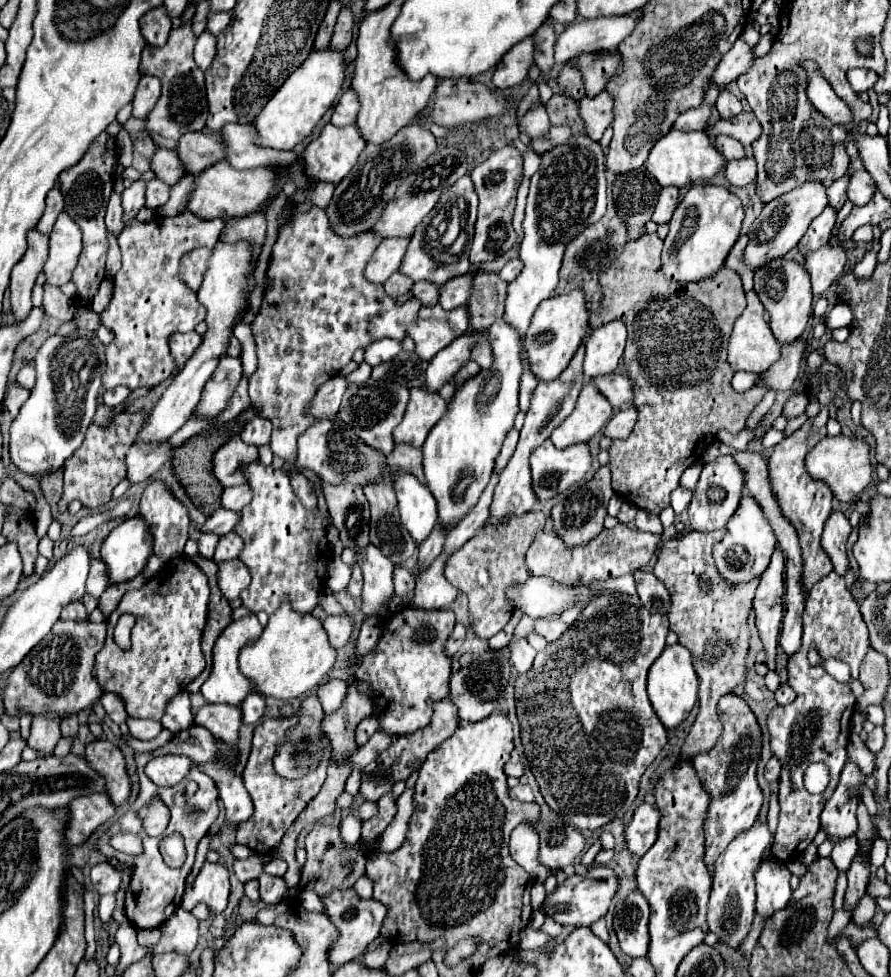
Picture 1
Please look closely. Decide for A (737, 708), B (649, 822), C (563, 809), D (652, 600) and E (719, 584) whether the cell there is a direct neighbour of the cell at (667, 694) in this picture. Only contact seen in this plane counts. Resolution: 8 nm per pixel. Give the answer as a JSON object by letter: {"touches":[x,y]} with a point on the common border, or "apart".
{"A":"apart","B":"apart","C":{"touches":[647,693]},"D":"apart","E":{"touches":[692,667]}}

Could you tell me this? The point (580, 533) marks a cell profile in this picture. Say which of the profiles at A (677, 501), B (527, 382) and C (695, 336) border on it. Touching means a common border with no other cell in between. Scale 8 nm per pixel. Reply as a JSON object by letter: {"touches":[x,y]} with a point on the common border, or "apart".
{"A":"apart","B":"apart","C":{"touches":[610,479]}}

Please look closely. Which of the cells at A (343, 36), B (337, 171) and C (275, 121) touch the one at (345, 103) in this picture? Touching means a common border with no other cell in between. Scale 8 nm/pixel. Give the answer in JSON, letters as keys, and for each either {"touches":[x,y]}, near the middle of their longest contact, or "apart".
{"A":"apart","B":{"touches":[340,126]},"C":{"touches":[339,95]}}

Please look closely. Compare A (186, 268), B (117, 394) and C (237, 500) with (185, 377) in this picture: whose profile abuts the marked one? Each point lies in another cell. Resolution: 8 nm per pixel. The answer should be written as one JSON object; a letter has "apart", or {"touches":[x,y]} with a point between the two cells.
{"A":{"touches":[206,270]},"B":"apart","C":"apart"}

